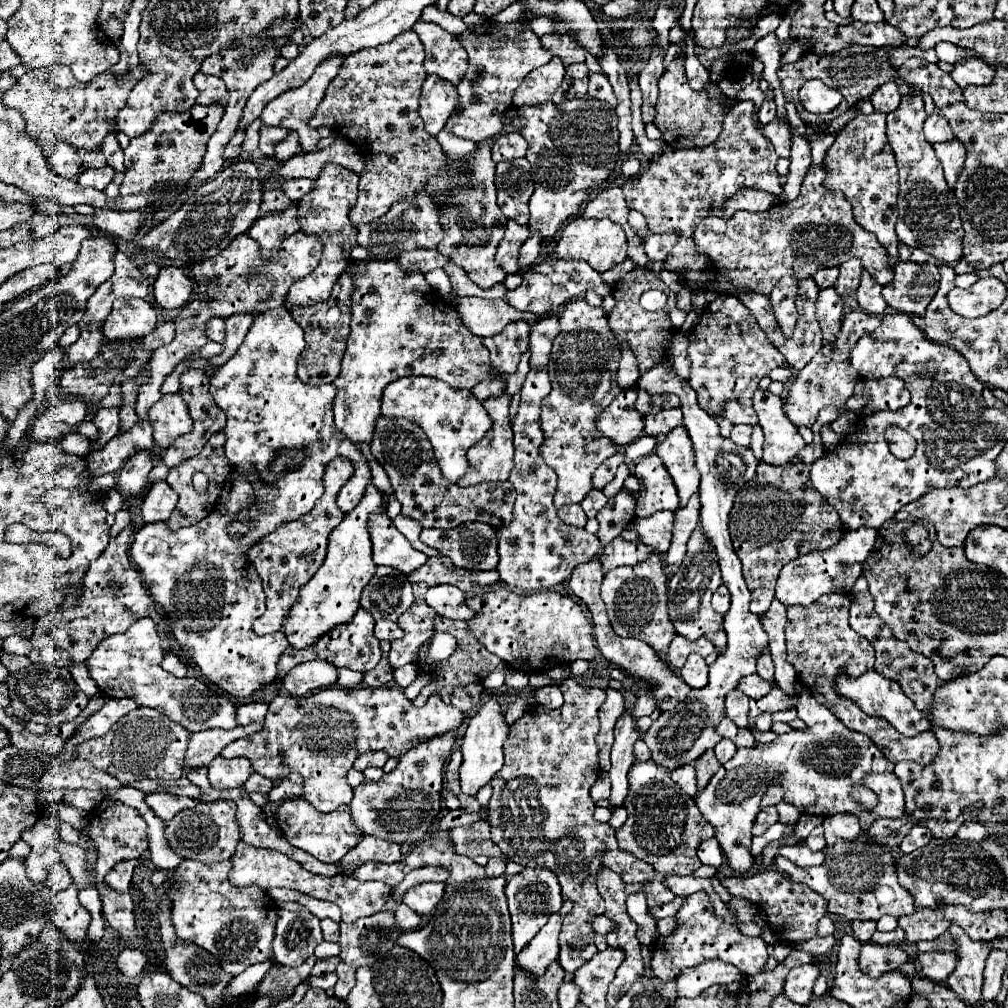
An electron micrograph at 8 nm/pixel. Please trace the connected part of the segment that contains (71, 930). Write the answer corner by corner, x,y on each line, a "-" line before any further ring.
71,883
67,889
63,889
55,895
55,921
53,923
57,929
61,929
67,935
67,939
81,943
87,933
91,915
79,903
77,891
79,891
77,885

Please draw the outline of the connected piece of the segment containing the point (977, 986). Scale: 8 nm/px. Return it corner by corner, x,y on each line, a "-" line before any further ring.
951,925
949,933
953,935
957,965
947,979
947,987
951,987
965,1003
981,1001
981,985
983,985
983,967
989,955
989,947
985,941
973,941
961,927

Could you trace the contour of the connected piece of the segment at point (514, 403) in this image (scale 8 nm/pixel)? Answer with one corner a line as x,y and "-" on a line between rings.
525,351
525,355
521,355
517,371
511,373
509,379
507,379
507,393
511,397
511,405
509,405
509,417
511,419
517,413
517,407
519,407
519,389
521,389
521,383
525,381
527,371
529,371
529,351

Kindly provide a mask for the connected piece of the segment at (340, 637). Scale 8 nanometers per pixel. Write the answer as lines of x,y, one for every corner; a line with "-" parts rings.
359,609
353,617
353,621
349,623
343,623
343,625
337,625
335,629
331,629
329,633
321,635
317,639
317,643
305,647
305,649
293,649
293,647
287,647
285,653
281,655
279,663
277,663
277,673
279,673
279,679
283,679
295,665
299,663
305,663
305,661
313,661
313,659
323,659
323,661
329,661
333,663
335,667
347,667
347,669
353,669
353,671
371,671
379,659
381,659
381,649
379,649
379,639
373,635
373,623
375,619
371,617
369,611
365,609

